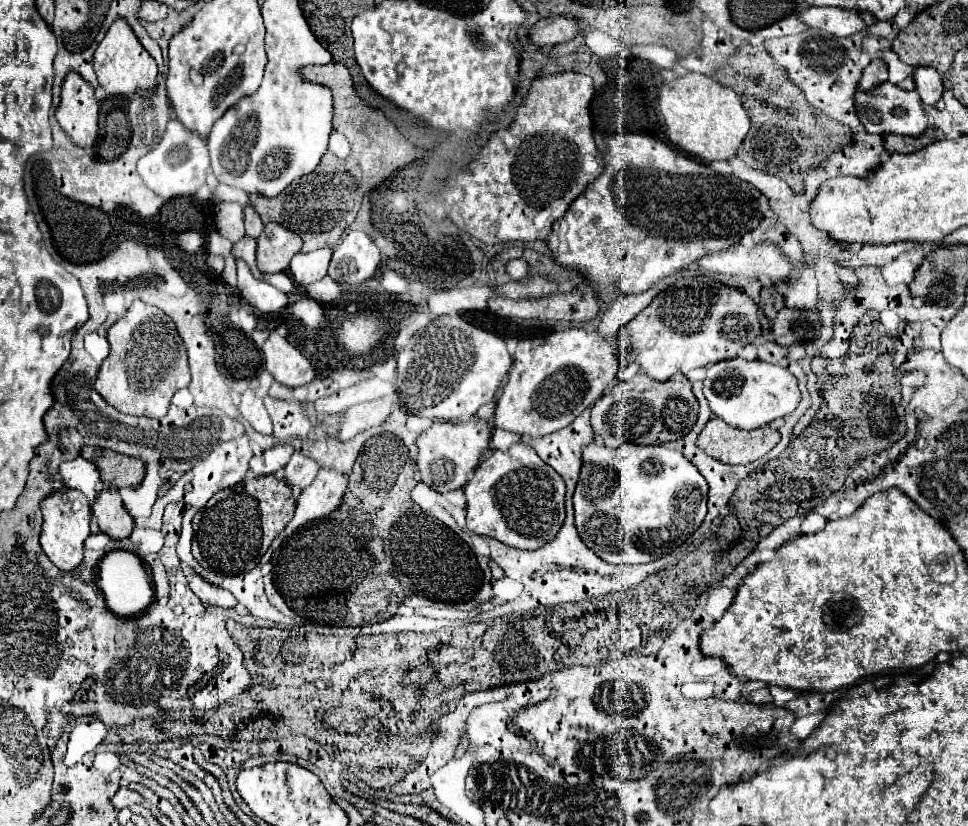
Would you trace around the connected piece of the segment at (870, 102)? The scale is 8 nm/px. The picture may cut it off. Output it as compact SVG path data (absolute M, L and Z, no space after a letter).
M884 82L872 92L858 92L856 94L856 110L858 118L870 134L902 134L902 136L920 136L928 128L928 118L922 110L920 96L916 90L906 92L890 82Z

